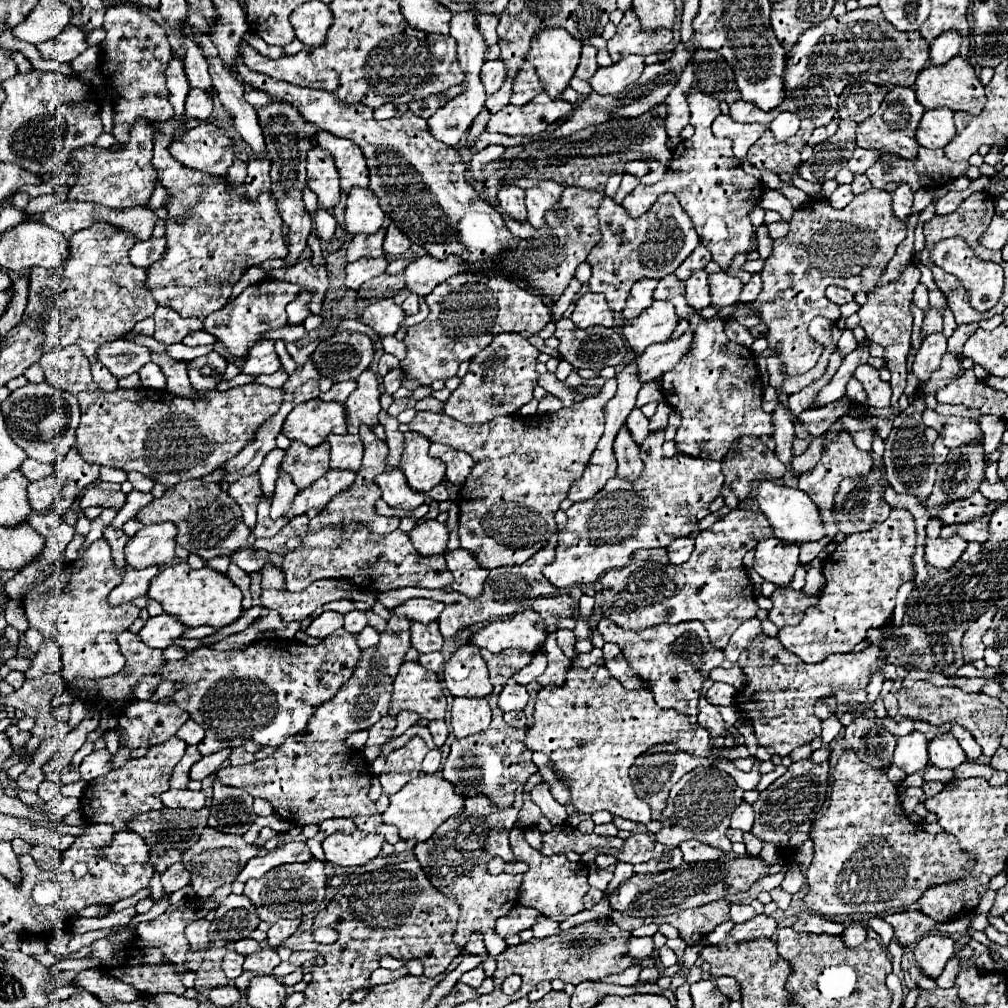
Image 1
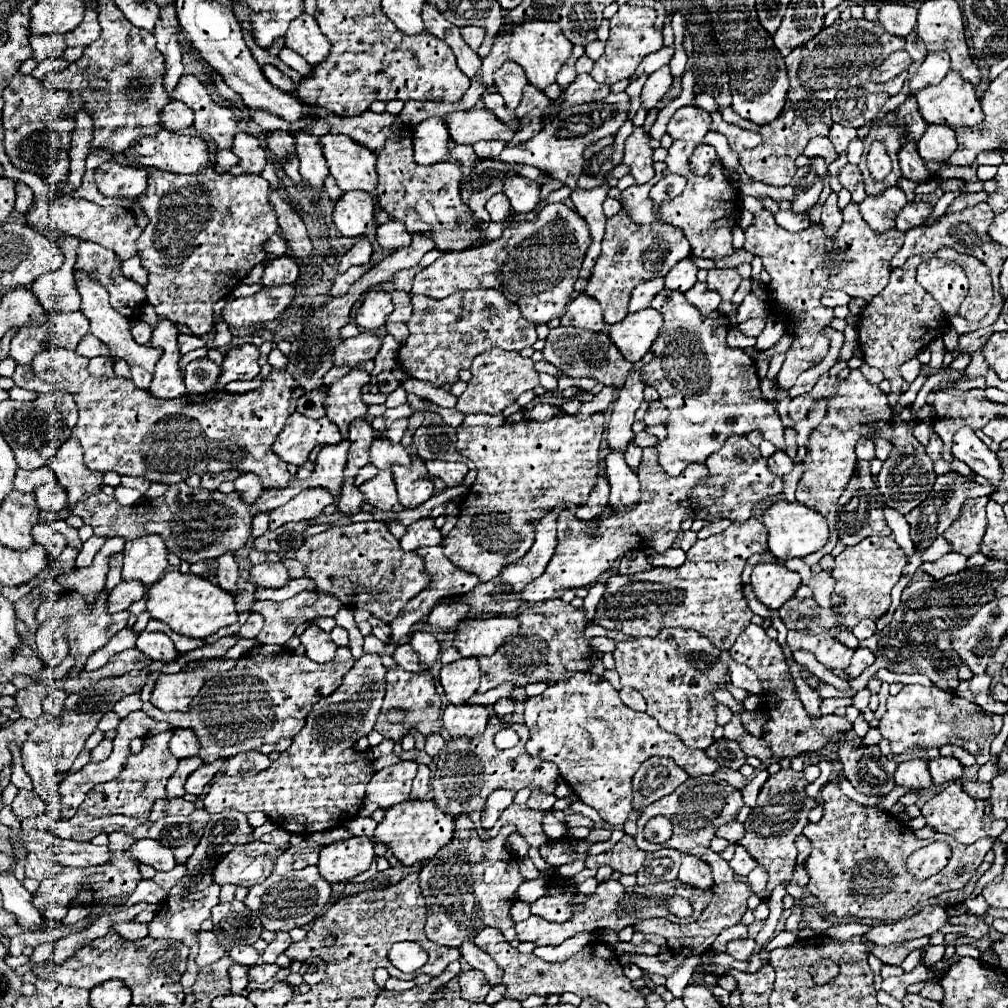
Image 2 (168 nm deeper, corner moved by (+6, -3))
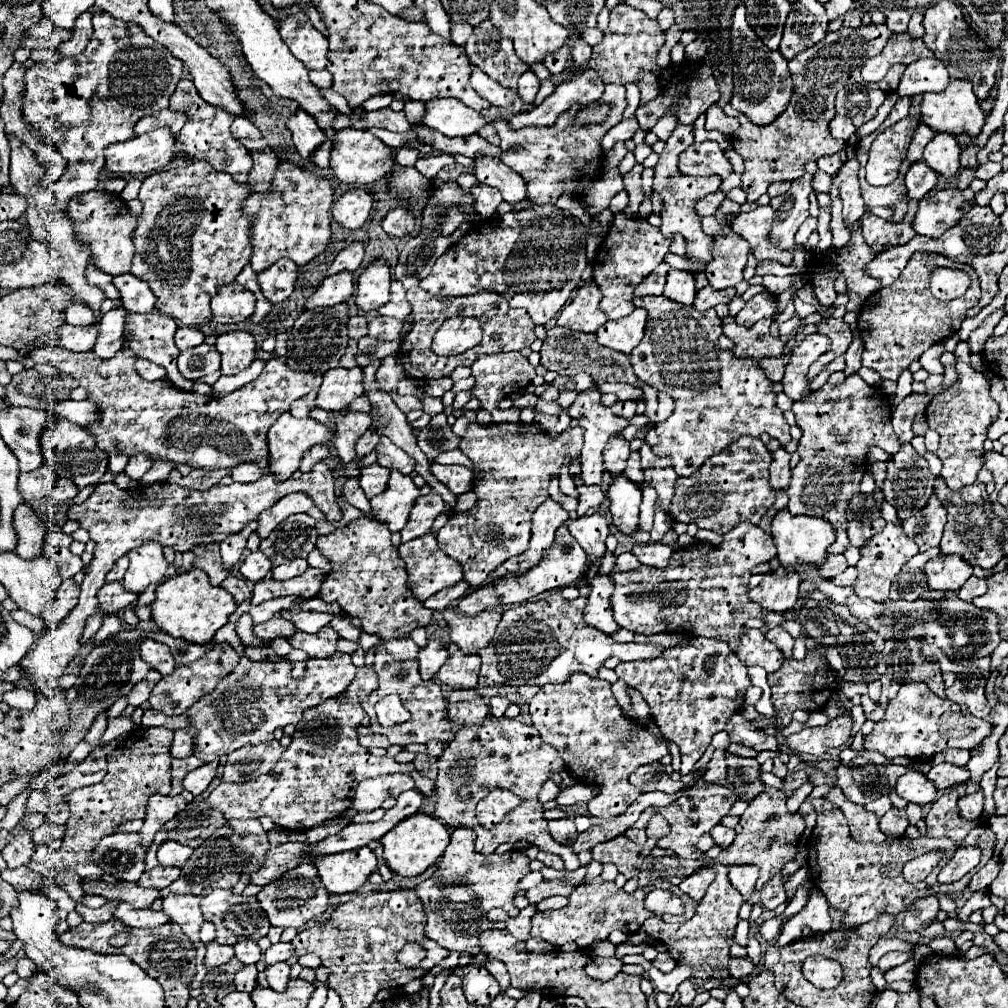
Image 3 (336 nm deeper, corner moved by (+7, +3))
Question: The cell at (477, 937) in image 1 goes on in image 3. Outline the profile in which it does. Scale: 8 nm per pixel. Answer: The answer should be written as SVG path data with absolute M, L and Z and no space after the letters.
M487 959L485 961L485 967L491 971L491 975L499 981L501 989L507 989L509 987L509 973L505 969L505 965L501 961L495 961L495 959Z

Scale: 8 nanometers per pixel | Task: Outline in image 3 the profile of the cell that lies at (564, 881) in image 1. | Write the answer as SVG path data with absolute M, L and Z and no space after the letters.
M547 897L547 899L543 899L537 907L541 909L541 911L547 911L547 909L561 909L561 907L565 907L567 905L567 897Z

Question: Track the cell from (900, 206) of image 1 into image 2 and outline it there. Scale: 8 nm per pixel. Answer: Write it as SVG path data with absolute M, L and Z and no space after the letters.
M908 203L908 207L904 207L904 211L898 213L896 217L896 227L898 231L910 231L914 227L926 225L928 219L932 217L932 205L930 203Z

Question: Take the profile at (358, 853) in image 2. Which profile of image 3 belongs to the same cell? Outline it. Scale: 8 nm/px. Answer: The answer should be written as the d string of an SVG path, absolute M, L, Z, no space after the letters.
M369 847L319 857L319 861L313 863L319 869L321 883L329 893L357 891L377 869L375 853Z

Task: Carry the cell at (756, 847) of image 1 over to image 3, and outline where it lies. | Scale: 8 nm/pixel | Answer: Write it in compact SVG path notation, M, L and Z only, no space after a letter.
M731 865L729 867L729 881L743 895L745 901L749 901L753 889L755 889L757 877L759 877L759 873L757 873L755 865Z

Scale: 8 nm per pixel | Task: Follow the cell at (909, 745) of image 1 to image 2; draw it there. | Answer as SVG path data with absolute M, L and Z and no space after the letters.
M912 759L912 761L900 763L894 779L896 779L896 785L908 787L912 791L922 791L922 789L932 787L932 779L930 779L930 773L928 773L928 763L922 761L922 759Z

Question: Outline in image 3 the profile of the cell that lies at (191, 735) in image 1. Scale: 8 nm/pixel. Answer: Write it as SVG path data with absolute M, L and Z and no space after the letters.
M191 727L177 729L173 743L171 743L171 755L177 759L193 755L193 739L195 739L195 729L191 729Z

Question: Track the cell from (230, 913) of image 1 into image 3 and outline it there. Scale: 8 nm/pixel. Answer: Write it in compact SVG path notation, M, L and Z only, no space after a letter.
M213 889L209 895L205 895L201 901L201 911L203 911L205 921L211 921L215 925L217 943L225 943L225 945L235 945L237 941L243 941L243 939L257 941L265 937L271 927L267 921L267 915L263 913L255 897L233 895L229 889Z

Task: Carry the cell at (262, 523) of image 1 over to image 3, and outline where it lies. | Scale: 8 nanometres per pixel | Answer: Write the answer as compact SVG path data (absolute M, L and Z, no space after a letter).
M299 513L291 515L287 521L283 521L283 525L273 529L271 535L261 541L259 549L271 559L275 567L295 557L305 559L313 551L315 539L315 519L311 519L307 513Z

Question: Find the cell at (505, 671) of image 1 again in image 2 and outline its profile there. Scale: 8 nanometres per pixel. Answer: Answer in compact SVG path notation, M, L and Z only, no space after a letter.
M552 599L526 607L518 615L518 621L520 631L516 635L510 635L510 639L502 643L494 655L478 659L482 673L478 693L484 693L500 683L514 683L518 687L526 687L528 683L538 681L546 683L566 681L576 671L588 673L592 667L590 659L600 655L590 645L590 639L584 637L584 629L592 623L592 619L584 615L584 607L576 609L570 603L564 603L562 599Z

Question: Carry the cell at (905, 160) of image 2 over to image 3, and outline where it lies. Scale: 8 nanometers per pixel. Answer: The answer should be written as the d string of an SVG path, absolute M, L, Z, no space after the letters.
M917 161L909 167L905 175L905 185L907 185L907 195L911 199L923 199L937 183L937 173L933 169L927 169L923 161Z

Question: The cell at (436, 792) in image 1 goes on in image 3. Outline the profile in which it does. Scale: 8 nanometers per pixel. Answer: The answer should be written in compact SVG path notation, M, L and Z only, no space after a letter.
M419 811L399 821L399 825L387 831L381 837L381 843L383 843L383 859L391 867L391 871L403 877L413 877L413 875L423 873L429 865L433 865L443 855L443 851L449 845L449 831L439 819Z

